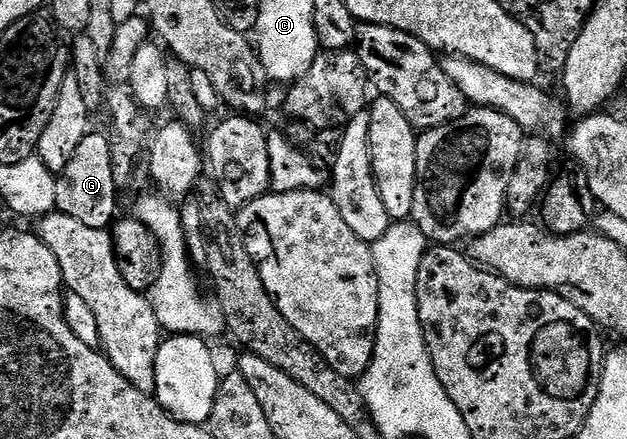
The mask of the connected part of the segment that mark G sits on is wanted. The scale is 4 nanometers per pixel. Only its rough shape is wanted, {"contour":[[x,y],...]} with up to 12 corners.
{"contour":[[108,134],[83,137],[57,210],[104,231],[118,218]]}

